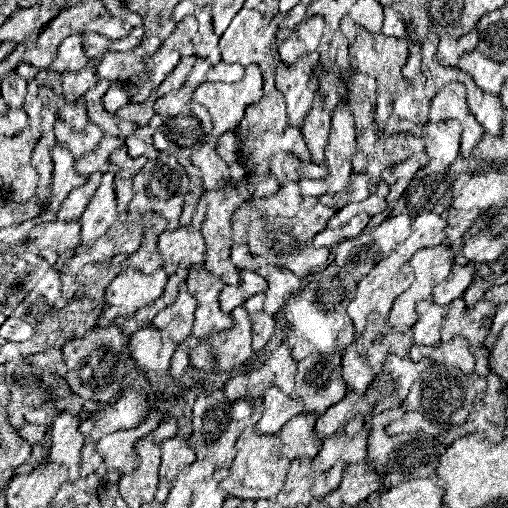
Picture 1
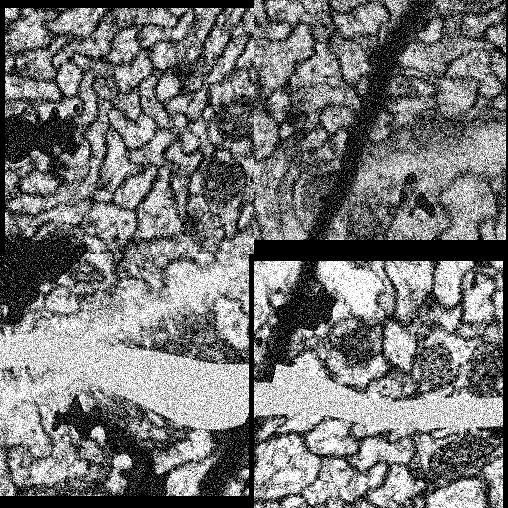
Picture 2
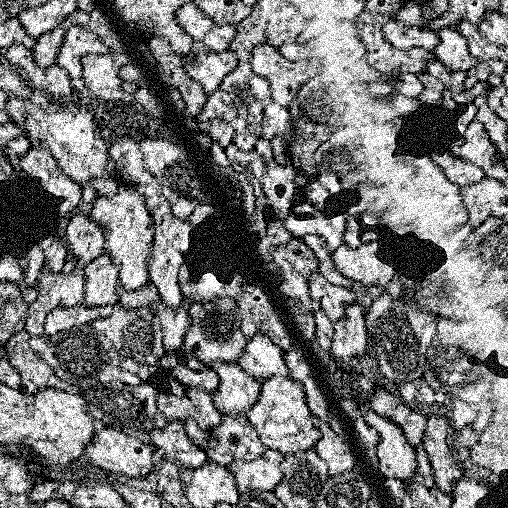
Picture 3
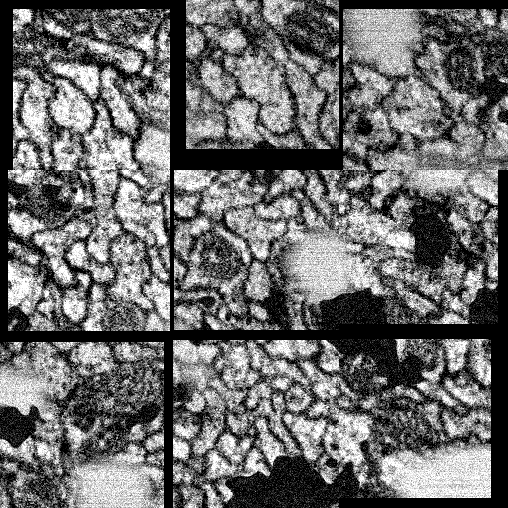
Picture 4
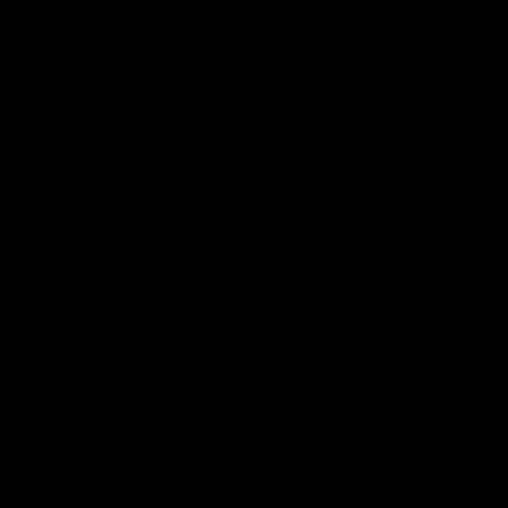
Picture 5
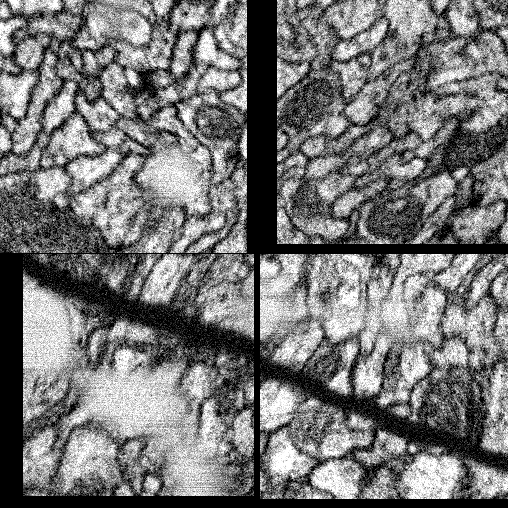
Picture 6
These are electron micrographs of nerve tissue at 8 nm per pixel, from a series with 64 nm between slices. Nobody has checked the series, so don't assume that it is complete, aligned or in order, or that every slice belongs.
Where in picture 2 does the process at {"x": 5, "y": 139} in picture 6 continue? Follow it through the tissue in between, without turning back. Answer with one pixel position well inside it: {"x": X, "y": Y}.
{"x": 42, "y": 162}

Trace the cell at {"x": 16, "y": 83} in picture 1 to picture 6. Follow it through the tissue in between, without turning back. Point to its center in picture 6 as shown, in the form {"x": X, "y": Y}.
{"x": 28, "y": 55}

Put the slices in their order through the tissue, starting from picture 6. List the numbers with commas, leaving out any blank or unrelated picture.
6, 4, 3, 2, 1

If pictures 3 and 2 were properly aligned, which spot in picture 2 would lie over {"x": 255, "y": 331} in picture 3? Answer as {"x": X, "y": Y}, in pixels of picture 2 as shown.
{"x": 311, "y": 356}

